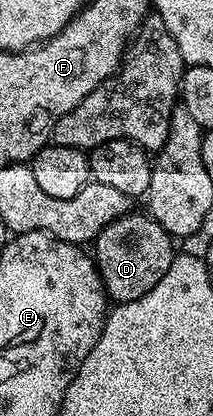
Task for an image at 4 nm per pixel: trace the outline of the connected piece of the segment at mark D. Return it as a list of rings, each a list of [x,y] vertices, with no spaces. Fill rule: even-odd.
[[[142,211],[128,212],[105,225],[92,242],[92,256],[94,264],[98,266],[107,298],[123,305],[148,295],[148,291],[152,291],[152,287],[156,287],[156,283],[164,279],[164,271],[172,267],[172,259],[176,256],[173,244],[175,242],[164,231],[164,227],[160,227],[160,223],[156,223],[153,217]]]

